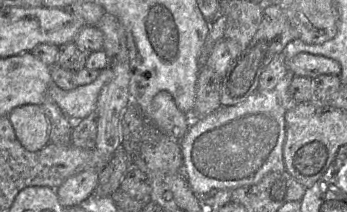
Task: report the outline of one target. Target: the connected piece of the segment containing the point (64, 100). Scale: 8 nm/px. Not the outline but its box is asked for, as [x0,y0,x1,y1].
[47,67,113,123]

